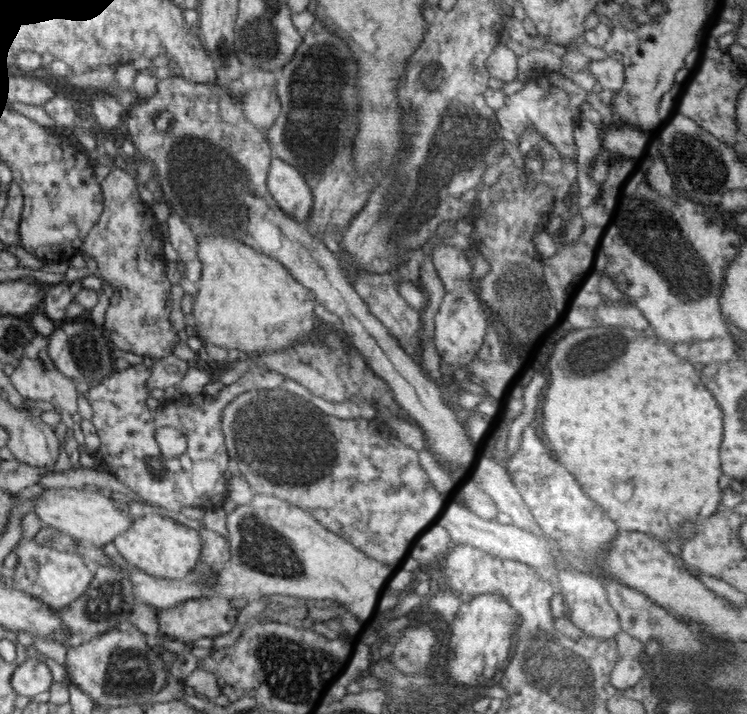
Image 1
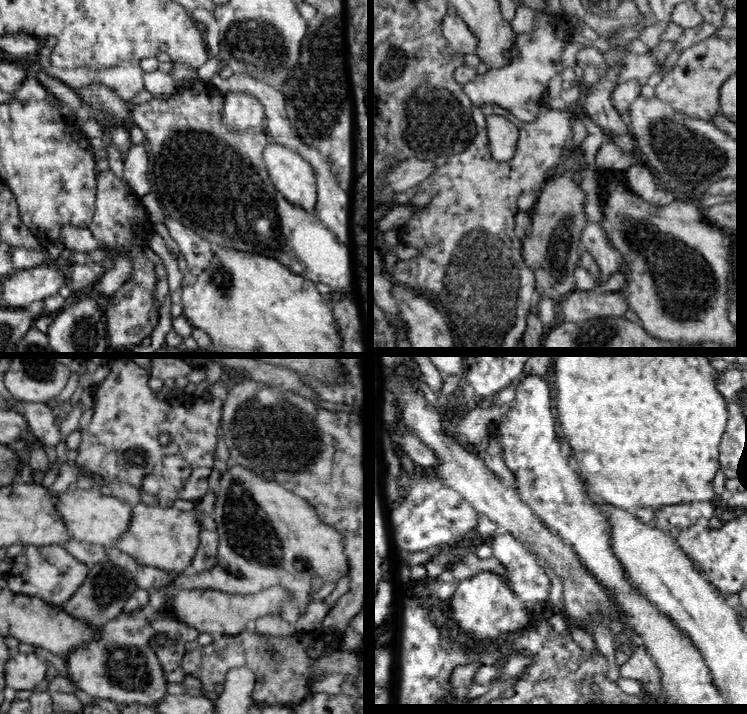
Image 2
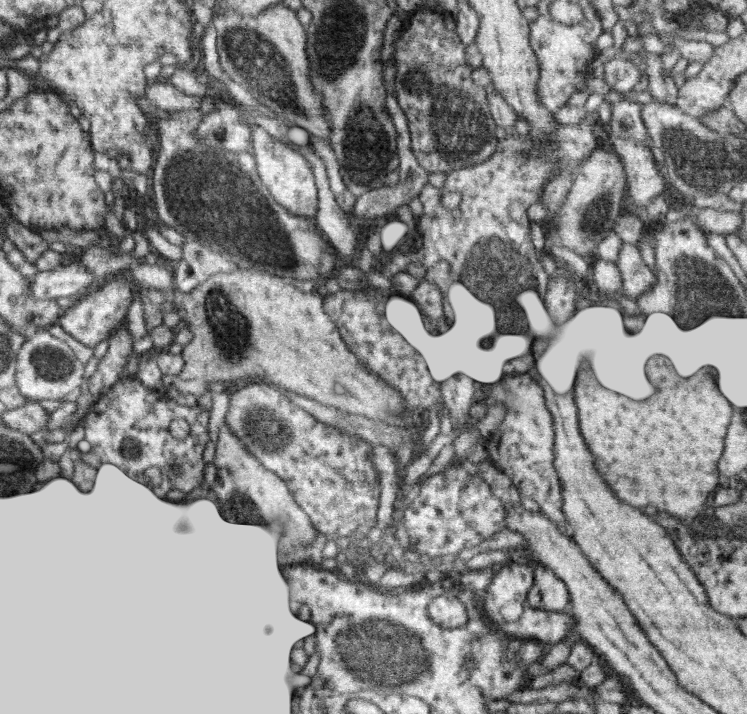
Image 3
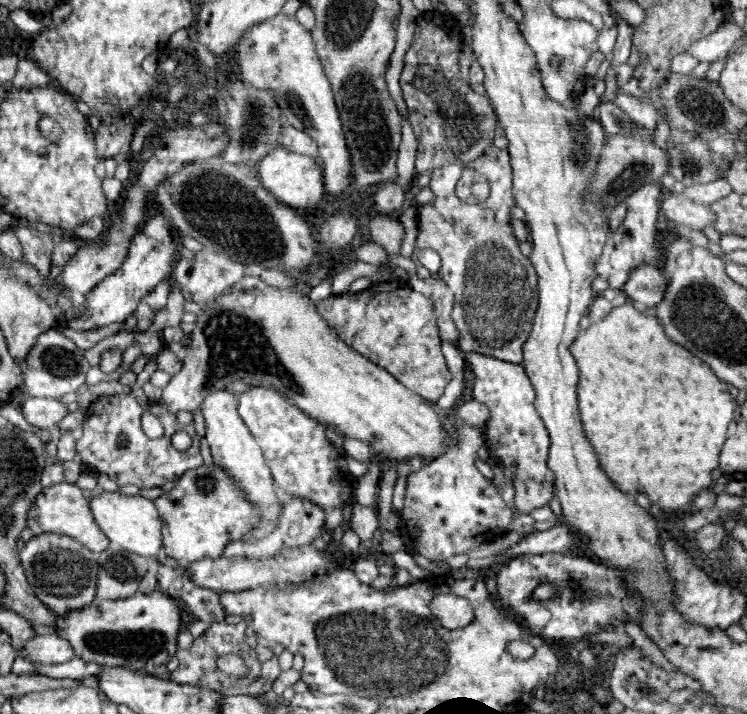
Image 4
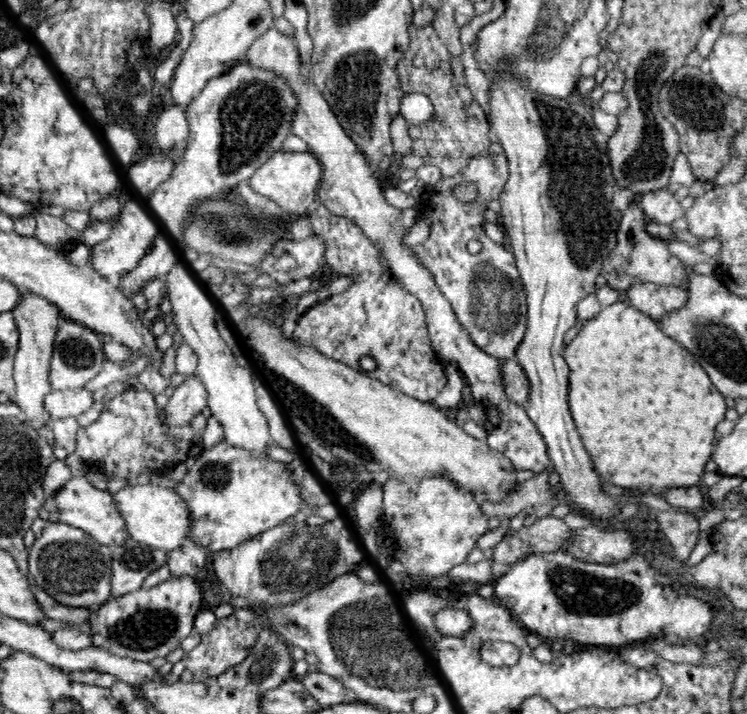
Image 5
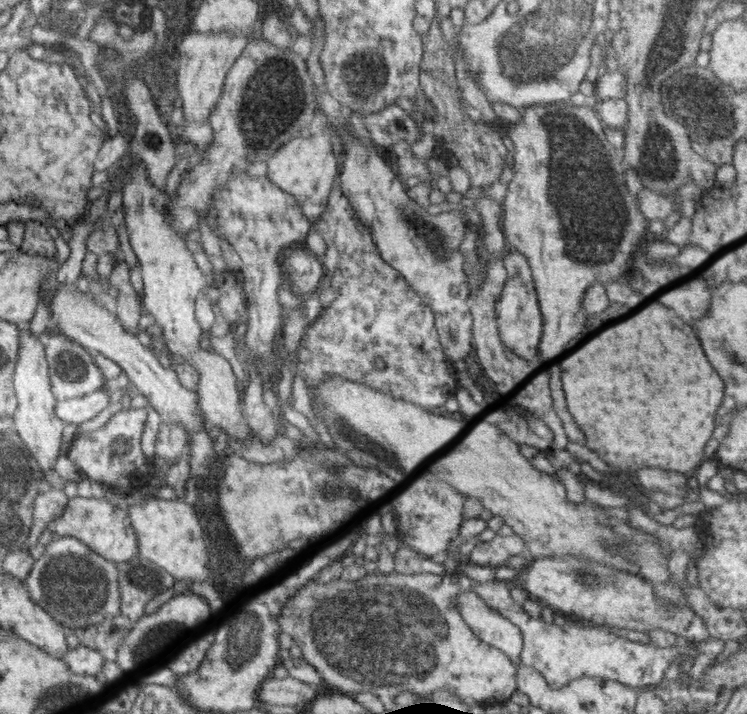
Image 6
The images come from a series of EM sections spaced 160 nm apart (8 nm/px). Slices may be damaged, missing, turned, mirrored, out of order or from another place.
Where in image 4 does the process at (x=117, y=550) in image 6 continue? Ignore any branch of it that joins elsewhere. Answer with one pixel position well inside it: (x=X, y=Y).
(x=64, y=509)

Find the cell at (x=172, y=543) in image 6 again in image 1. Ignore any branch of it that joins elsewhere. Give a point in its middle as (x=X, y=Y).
(x=90, y=517)

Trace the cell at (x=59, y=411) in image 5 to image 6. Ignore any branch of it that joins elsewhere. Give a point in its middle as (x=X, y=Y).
(x=76, y=411)

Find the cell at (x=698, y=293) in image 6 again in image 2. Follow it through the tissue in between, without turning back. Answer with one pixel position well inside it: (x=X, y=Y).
(x=594, y=240)

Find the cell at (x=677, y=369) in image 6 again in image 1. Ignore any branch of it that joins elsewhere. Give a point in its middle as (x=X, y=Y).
(x=623, y=410)

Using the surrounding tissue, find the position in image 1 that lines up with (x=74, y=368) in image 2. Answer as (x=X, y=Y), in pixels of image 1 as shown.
(x=83, y=370)

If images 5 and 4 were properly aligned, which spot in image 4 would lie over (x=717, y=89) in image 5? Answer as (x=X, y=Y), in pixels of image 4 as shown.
(x=720, y=87)

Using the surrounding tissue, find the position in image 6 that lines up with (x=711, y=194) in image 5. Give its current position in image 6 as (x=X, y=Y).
(x=723, y=203)

